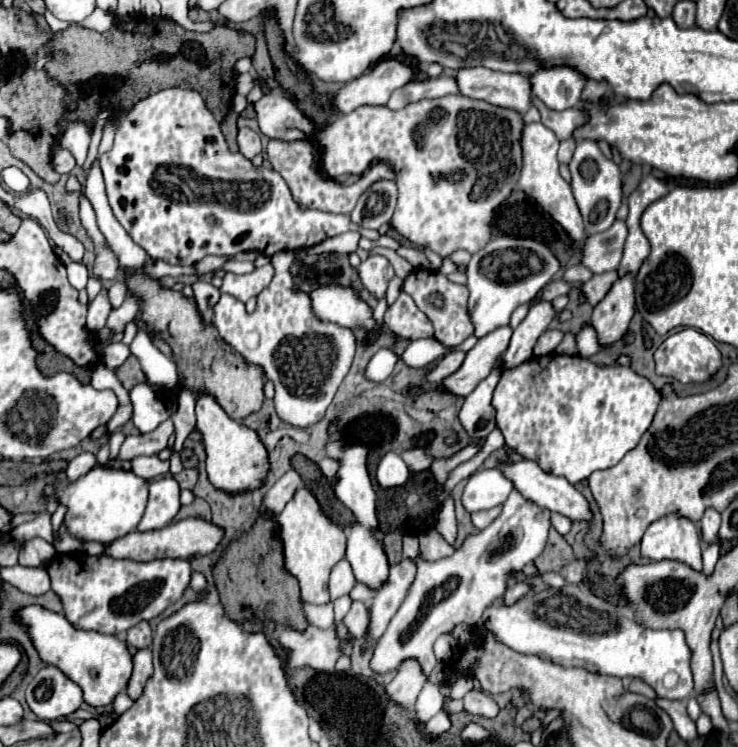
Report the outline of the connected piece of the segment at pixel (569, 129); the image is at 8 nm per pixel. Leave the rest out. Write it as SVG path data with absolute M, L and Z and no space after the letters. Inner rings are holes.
M533 97L533 105L541 113L541 123L545 127L549 127L561 141L573 137L573 131L587 121L587 115L579 107L565 109L565 111L553 111L553 109L545 107L545 103L541 103L541 99L537 99L537 97Z

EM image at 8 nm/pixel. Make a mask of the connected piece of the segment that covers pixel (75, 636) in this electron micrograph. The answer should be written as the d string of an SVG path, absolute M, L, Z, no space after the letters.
M27 605L17 609L15 621L25 627L39 657L45 663L59 667L83 689L83 699L91 707L107 707L113 703L117 693L125 691L133 671L131 653L127 651L125 641L117 639L115 635L77 629L65 619L63 613L55 613L41 605Z

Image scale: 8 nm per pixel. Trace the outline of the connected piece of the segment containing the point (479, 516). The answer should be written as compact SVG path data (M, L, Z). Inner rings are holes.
M497 505L497 507L493 507L493 509L487 509L487 511L473 513L473 515L471 515L471 521L473 521L473 525L475 525L477 529L485 529L499 513L501 513L501 505Z

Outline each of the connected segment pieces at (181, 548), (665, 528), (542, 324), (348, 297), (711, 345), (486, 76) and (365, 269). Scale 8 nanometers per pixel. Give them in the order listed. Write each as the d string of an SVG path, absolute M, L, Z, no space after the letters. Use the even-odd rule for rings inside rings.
M183 519L183 521L175 521L169 523L163 529L155 529L155 531L131 531L125 537L113 541L107 549L107 555L117 557L117 559L133 559L133 561L151 561L151 559L165 559L165 557L173 557L173 559L189 559L191 555L207 555L211 553L219 539L221 539L223 531L219 527L215 527L209 521L203 519Z
M669 515L651 523L641 539L641 555L653 561L673 559L701 571L701 539L689 519Z
M541 301L537 305L531 305L527 317L513 331L509 349L501 357L503 367L517 367L517 363L525 363L525 359L531 359L533 347L535 347L539 335L543 331L547 331L553 317L555 317L555 311L553 311L551 303Z
M341 285L319 287L317 291L311 293L311 307L321 321L331 321L347 329L353 329L357 325L363 327L365 331L381 329L371 319L371 309L367 307L367 303L361 301L351 287Z
M683 329L679 333L669 335L663 345L655 351L655 363L657 363L657 373L665 375L665 377L673 377L681 383L689 383L689 381L705 381L709 379L719 367L721 367L721 353L715 345L715 341L707 335L703 335L701 331L695 329Z
M487 67L459 69L457 75L459 93L471 99L481 99L497 107L515 109L525 113L531 107L531 85L521 73L503 73Z
M369 257L359 265L359 277L363 281L363 287L375 297L383 299L387 291L387 283L393 277L393 267L389 265L389 277L387 277L387 259L385 257Z

